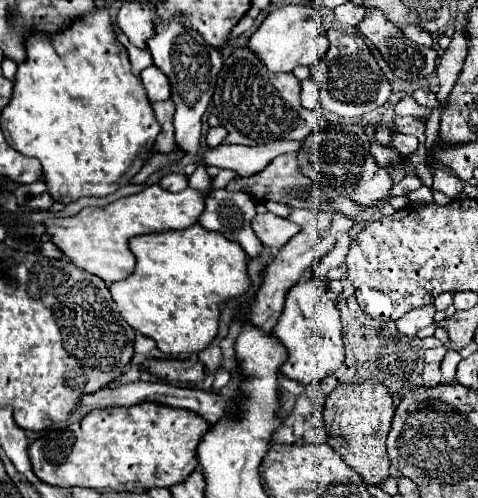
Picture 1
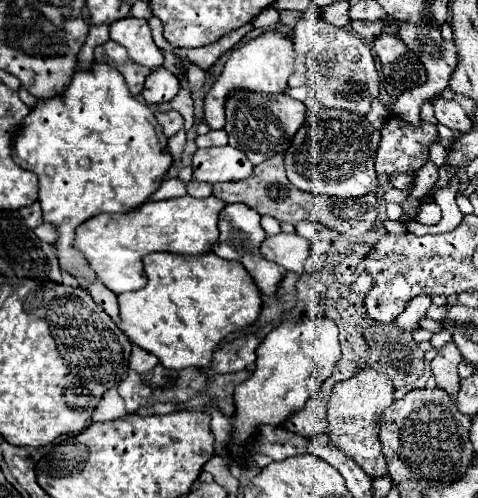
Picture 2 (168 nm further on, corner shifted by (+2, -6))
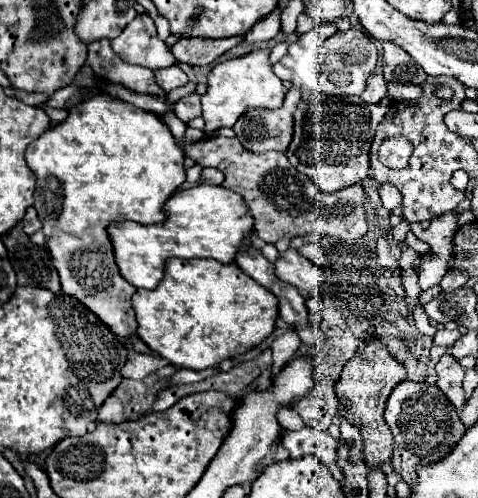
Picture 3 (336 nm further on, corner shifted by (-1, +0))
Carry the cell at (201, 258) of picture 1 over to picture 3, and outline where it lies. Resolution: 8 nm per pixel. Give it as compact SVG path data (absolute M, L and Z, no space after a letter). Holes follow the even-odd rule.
M171 258L163 282L155 290L137 290L133 306L139 322L139 338L177 368L217 368L223 360L245 354L273 334L279 316L277 298L251 276L243 274L239 266L219 266L216 260L204 258Z

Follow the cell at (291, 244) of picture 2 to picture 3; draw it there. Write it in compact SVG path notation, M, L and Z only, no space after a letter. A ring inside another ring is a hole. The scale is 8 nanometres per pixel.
M291 248L283 252L275 262L275 276L295 286L307 296L315 296L319 292L319 286L325 280L321 268L317 268L311 260L307 260L305 256L301 256L297 250Z

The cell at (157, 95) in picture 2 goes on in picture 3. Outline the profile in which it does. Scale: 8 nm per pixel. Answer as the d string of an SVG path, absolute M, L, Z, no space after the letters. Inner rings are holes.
M175 64L175 66L169 66L167 70L155 70L155 80L159 82L159 86L165 90L165 92L171 92L179 86L185 86L189 82L187 74Z

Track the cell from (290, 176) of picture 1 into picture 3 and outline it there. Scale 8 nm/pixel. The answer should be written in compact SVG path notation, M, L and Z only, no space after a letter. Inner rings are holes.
M203 138L199 142L193 142L189 146L181 146L177 142L177 146L185 152L187 158L191 158L193 162L201 164L203 168L207 166L215 166L225 174L225 188L231 188L233 192L239 192L245 202L249 204L253 218L255 218L255 232L263 242L275 244L277 240L289 236L305 236L305 234L323 234L329 238L335 236L347 236L347 234L363 234L363 230L367 230L367 214L365 214L365 192L361 188L361 184L355 186L347 186L343 190L325 194L323 190L319 190L319 186L315 186L315 182L311 182L311 178L307 178L305 174L299 174L299 170L295 170L287 156L283 152L263 152L263 154L255 154L247 148L243 148L243 144L239 142L239 138Z

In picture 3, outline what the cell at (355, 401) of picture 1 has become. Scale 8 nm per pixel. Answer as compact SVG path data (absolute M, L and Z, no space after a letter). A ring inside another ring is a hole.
M373 340L363 344L357 350L357 354L351 360L347 360L339 382L335 384L339 404L343 406L343 410L347 410L347 418L351 418L351 422L355 422L355 426L359 426L361 430L361 436L365 442L365 448L363 448L365 462L369 468L381 468L381 464L391 460L393 434L383 418L383 410L391 390L405 378L407 378L407 372L403 364L399 364L399 360L393 358L393 354L389 354L383 342Z

